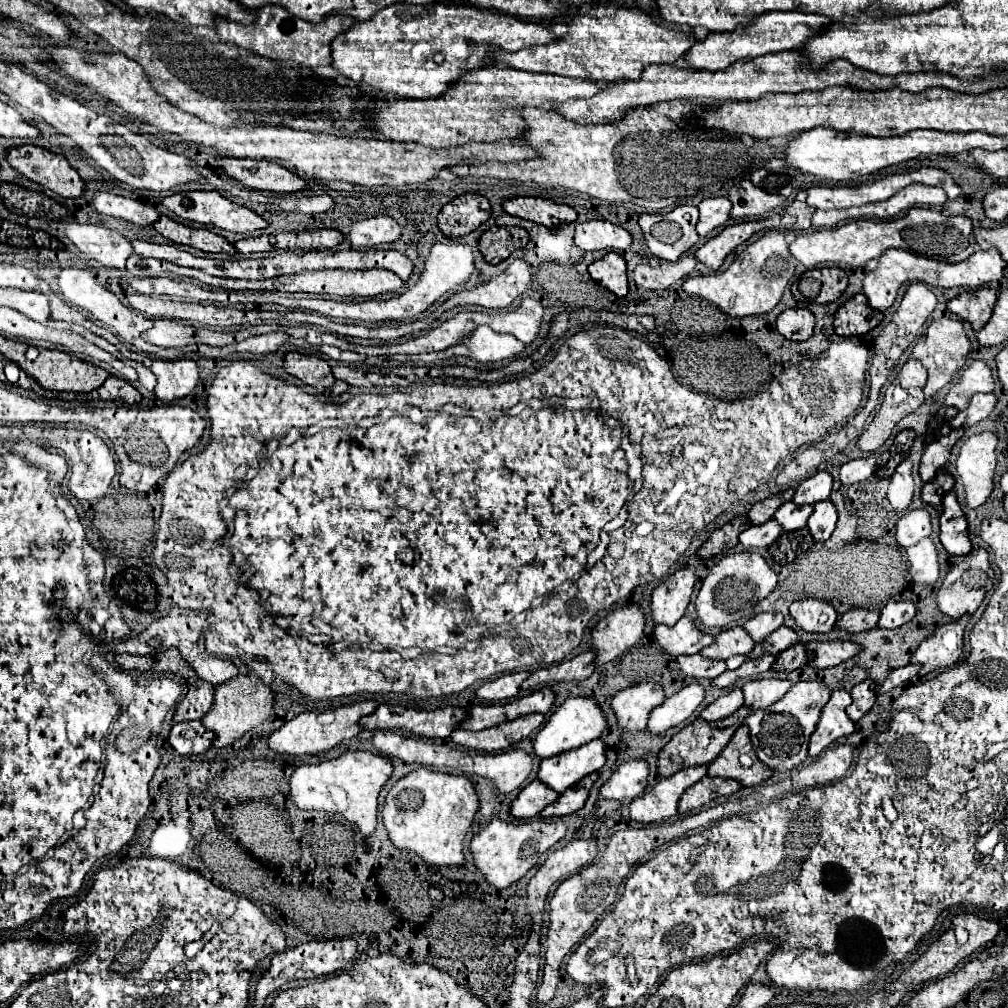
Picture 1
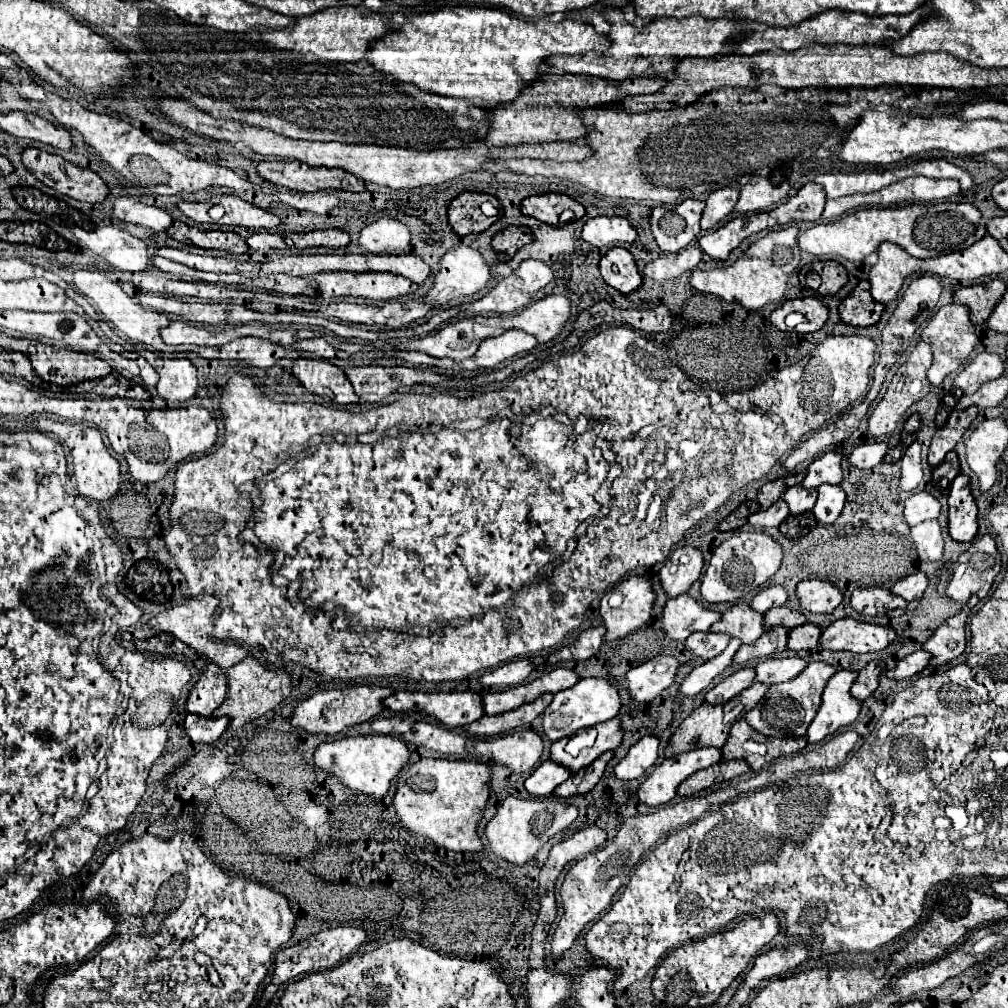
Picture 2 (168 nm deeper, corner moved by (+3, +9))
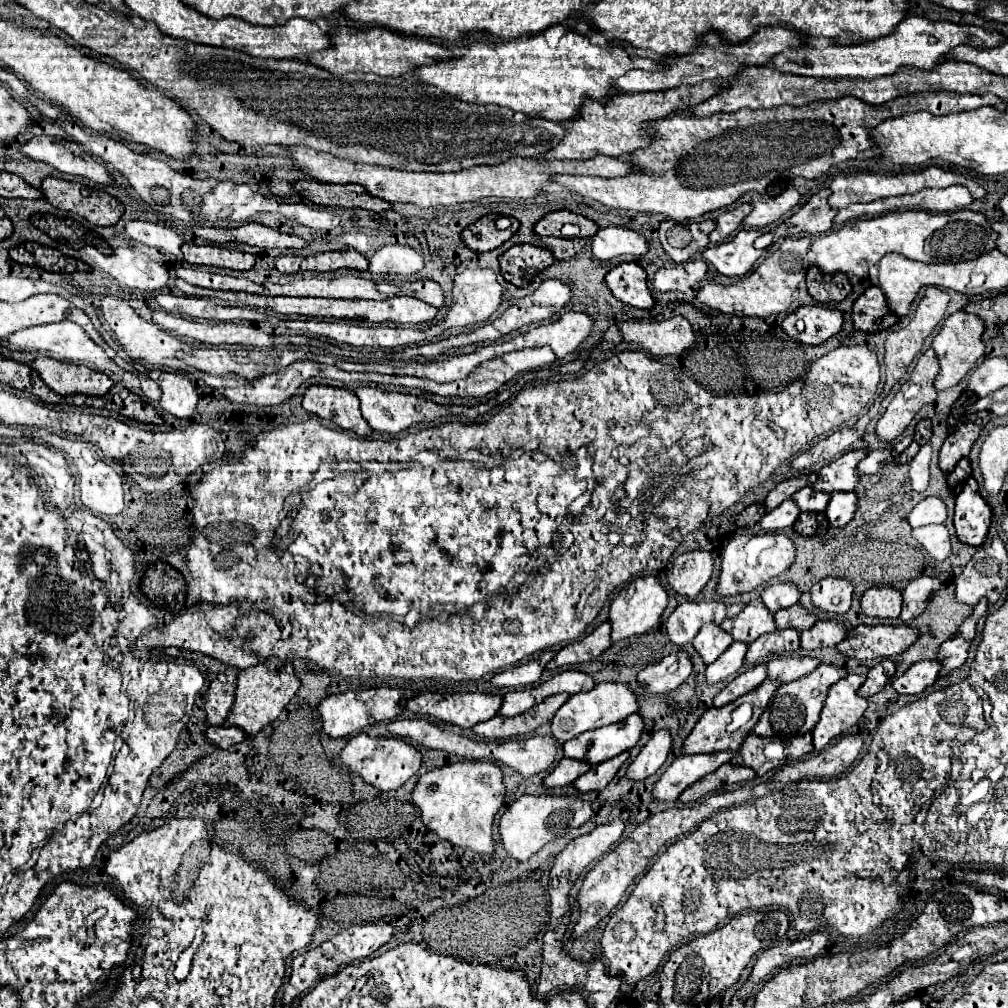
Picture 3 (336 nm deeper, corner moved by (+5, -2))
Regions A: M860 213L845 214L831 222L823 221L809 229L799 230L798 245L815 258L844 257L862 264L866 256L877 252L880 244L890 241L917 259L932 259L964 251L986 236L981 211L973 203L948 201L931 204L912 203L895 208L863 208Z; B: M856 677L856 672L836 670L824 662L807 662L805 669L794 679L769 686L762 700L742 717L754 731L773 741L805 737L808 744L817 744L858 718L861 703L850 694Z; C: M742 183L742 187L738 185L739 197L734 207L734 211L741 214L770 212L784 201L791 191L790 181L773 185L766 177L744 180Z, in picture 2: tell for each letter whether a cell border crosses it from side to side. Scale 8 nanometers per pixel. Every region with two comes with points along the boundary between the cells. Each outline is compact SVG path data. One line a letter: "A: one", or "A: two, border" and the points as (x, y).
A: one
B: two, border (837, 670), (827, 680), (823, 688), (821, 702), (806, 729), (805, 736)
C: one

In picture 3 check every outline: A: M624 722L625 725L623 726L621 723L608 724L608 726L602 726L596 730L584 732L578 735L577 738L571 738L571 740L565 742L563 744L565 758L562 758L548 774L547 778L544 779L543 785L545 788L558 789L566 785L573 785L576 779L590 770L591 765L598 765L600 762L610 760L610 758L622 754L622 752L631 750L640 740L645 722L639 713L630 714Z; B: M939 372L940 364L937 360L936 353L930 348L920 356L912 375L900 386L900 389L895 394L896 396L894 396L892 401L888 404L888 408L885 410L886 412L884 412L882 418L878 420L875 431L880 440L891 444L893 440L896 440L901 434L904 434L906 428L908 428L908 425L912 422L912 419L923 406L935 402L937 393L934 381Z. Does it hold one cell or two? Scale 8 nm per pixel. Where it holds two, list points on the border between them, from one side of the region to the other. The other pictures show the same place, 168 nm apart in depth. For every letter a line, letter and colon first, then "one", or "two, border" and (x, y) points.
A: two, border (565, 757), (585, 759), (590, 765)
B: one

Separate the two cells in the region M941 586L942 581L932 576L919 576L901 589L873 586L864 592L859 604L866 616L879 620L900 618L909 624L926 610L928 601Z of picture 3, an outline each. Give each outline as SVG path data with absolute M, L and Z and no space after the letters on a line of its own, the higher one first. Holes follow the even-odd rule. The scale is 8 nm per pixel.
M919 576L915 580L901 588L903 595L903 607L900 613L900 620L902 623L911 622L916 617L919 617L926 606L928 601L942 586L942 581L932 576Z
M873 586L864 592L859 604L866 616L897 619L902 612L903 595L901 589L892 586Z

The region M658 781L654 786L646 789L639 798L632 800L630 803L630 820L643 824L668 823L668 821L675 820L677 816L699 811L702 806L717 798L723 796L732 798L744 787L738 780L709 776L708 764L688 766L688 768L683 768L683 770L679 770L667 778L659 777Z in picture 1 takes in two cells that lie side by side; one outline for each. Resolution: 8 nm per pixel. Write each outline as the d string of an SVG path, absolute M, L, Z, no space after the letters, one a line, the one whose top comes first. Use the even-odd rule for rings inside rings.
M708 764L688 766L667 778L659 777L659 782L632 800L630 820L643 824L675 820L679 816L678 803L683 792L704 776L708 776Z
M704 776L699 782L689 786L679 799L678 813L684 816L686 813L699 811L702 806L712 800L721 797L734 797L744 786L741 782L731 778Z

